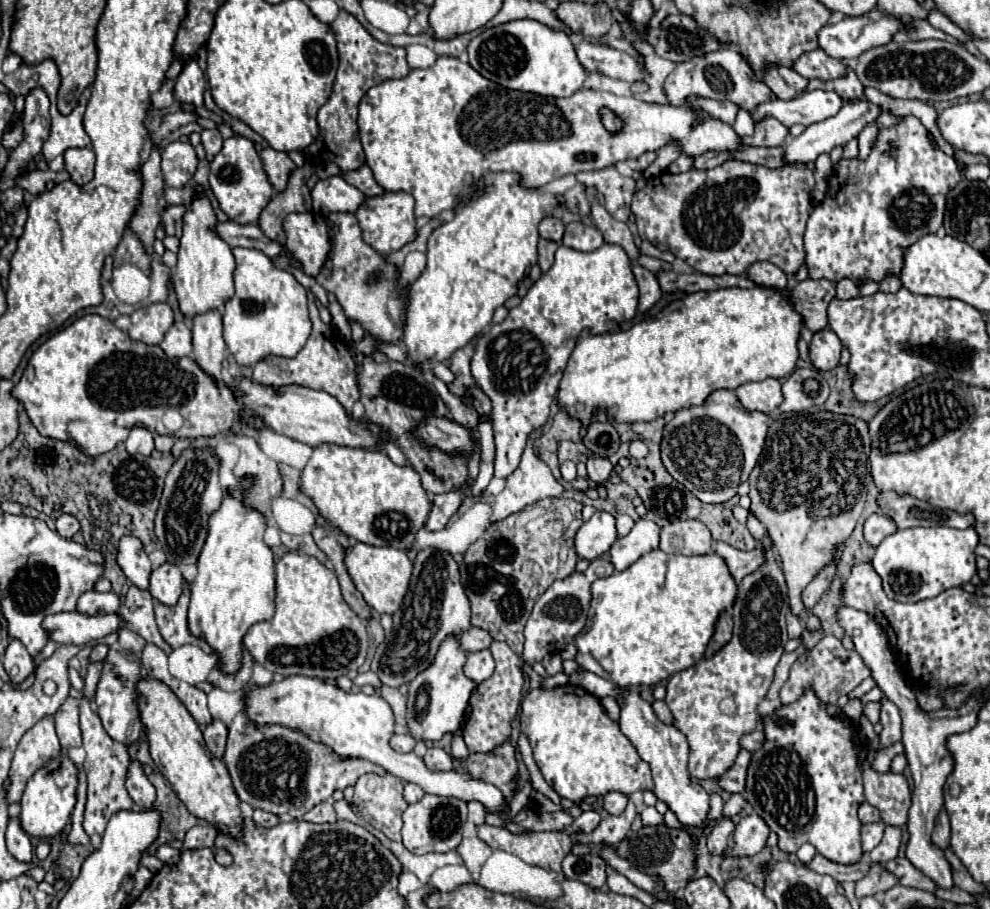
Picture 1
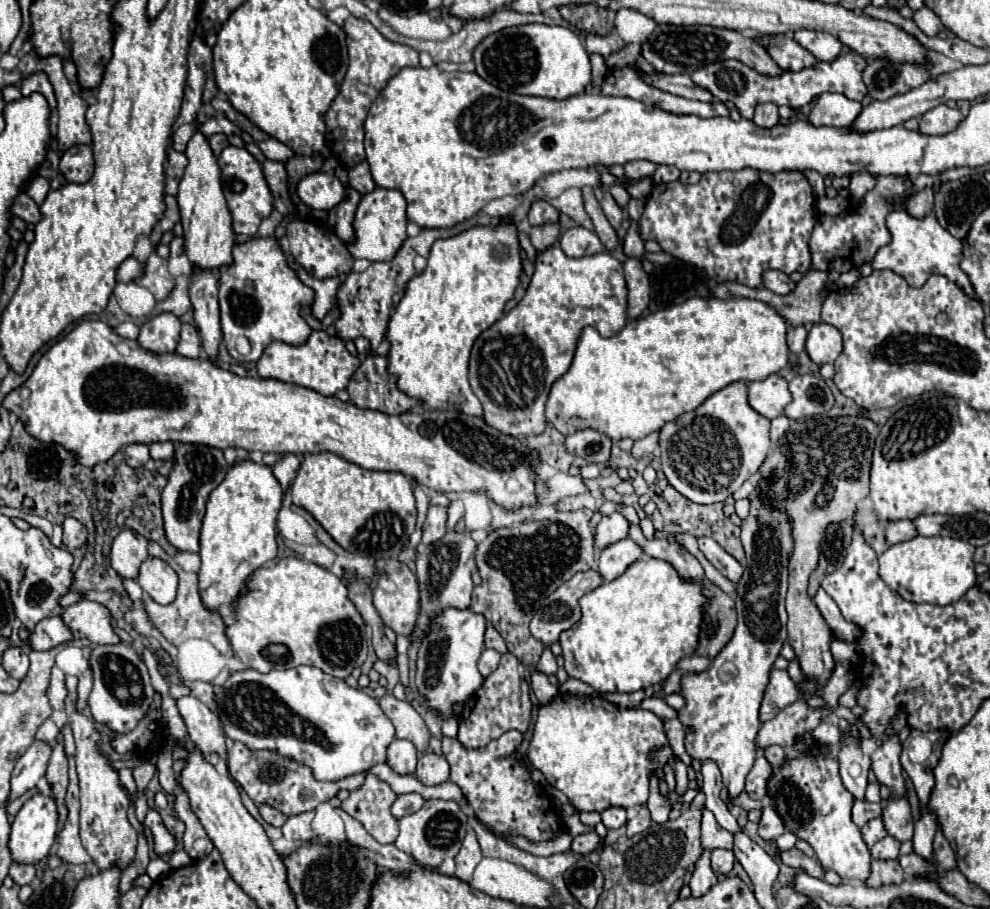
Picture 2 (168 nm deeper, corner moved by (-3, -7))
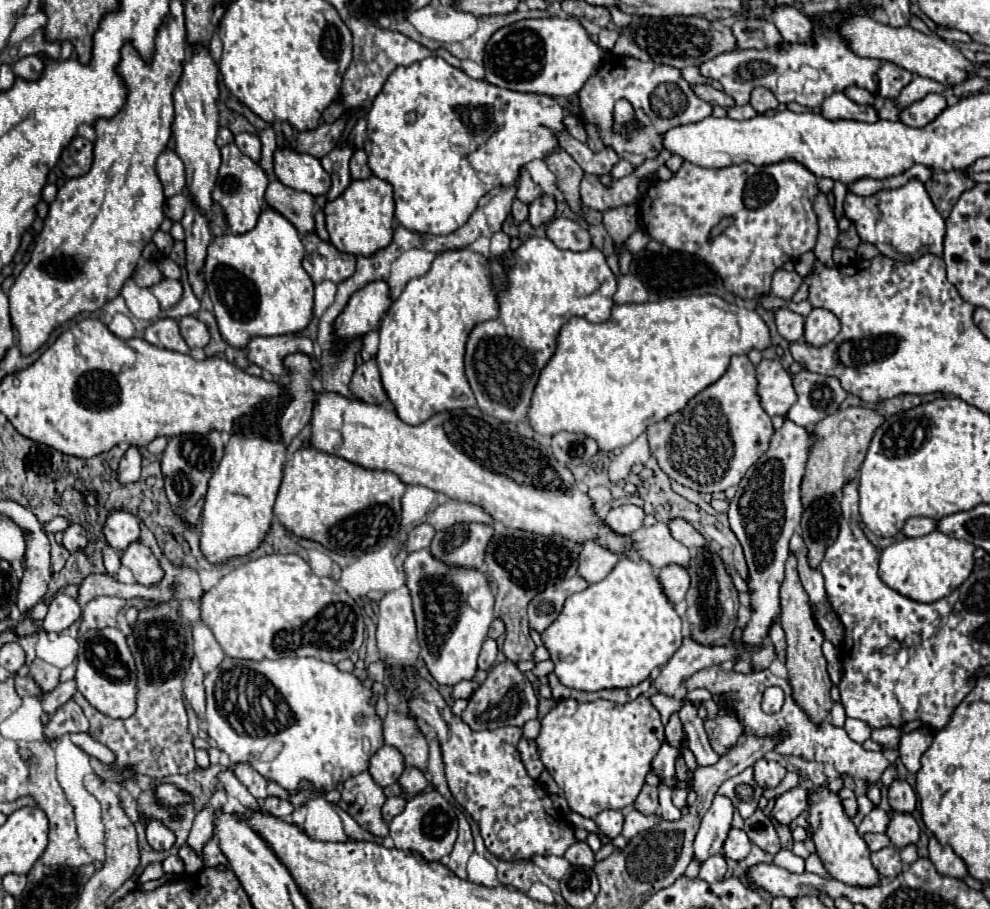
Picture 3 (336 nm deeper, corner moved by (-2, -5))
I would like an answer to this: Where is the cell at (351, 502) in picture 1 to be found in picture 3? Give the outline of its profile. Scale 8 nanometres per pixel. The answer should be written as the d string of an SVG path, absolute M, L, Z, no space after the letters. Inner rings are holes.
M302 447L294 453L284 469L284 479L278 491L278 499L274 505L274 515L280 519L284 527L288 527L296 537L306 537L322 543L330 551L340 555L364 555L370 551L378 551L392 543L400 533L402 523L402 495L406 491L406 483L392 471L372 471L360 465L354 465L342 457L328 455L316 451L312 447Z

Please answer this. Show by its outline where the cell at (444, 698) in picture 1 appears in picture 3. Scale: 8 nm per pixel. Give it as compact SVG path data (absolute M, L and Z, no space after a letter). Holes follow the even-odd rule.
M426 549L410 553L404 561L404 569L418 623L420 657L424 659L428 673L440 685L472 681L478 671L476 659L480 647L494 621L494 595L486 575L476 569L446 567Z

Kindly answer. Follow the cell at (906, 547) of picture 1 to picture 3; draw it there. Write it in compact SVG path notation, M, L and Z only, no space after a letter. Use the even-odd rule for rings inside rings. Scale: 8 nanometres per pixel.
M940 531L916 539L900 539L888 545L880 555L880 579L900 595L920 603L934 603L948 597L970 577L972 567L972 545Z

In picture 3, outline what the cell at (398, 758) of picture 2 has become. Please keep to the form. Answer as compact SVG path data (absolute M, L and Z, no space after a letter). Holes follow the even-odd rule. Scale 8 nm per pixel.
M390 745L380 747L374 753L374 759L370 759L370 775L380 787L388 787L398 781L398 777L404 771L404 755Z

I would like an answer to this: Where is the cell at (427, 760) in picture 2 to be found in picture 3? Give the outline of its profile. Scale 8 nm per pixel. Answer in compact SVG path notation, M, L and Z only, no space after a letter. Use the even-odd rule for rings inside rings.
M406 767L406 771L404 771L402 777L398 779L398 783L402 785L406 799L418 795L422 789L428 787L428 781L426 781L426 777L424 777L424 771L418 769L418 767Z

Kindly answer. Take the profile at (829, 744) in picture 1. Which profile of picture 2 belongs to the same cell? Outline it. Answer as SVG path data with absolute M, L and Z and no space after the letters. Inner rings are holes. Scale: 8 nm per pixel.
M813 749L773 771L769 795L785 821L787 831L805 839L825 869L833 869L843 879L865 881L871 873L871 853L861 839L859 827L851 821L853 795L843 787L837 759L829 749ZM823 755L821 759L817 759Z

